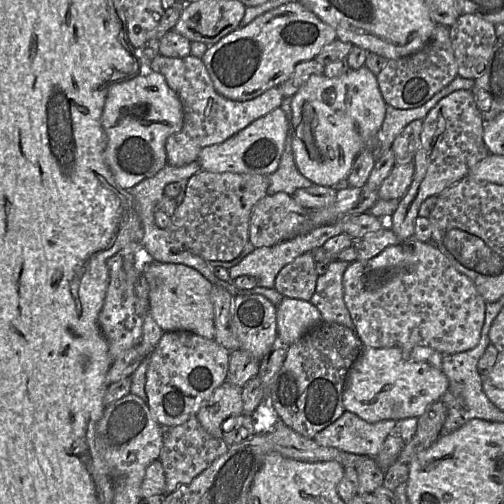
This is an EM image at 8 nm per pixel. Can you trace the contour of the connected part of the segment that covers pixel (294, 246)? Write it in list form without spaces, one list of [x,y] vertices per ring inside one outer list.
[[[339,223],[319,225],[277,245],[255,248],[239,263],[228,269],[230,278],[234,280],[239,276],[248,275],[254,277],[260,287],[275,288],[276,276],[285,265],[303,253],[322,247],[328,239],[342,233]]]

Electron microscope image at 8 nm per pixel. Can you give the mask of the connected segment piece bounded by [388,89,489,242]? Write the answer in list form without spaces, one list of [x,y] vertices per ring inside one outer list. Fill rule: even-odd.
[[[466,89],[455,90],[440,99],[423,119],[420,144],[414,156],[412,182],[404,196],[399,199],[396,210],[388,220],[388,226],[393,230],[399,242],[414,236],[415,220],[426,198],[438,196],[446,188],[467,176],[482,159],[488,156],[489,151],[483,142],[483,128],[483,116],[476,106],[471,90]]]

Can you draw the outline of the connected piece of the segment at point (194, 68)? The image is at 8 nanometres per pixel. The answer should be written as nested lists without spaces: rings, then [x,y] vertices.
[[[191,54],[182,58],[157,55],[146,65],[146,69],[163,75],[168,86],[177,94],[182,103],[184,111],[182,129],[172,134],[165,145],[167,165],[173,167],[182,167],[197,161],[203,148],[226,141],[256,119],[281,107],[283,100],[279,86],[272,87],[250,100],[227,99],[215,90],[202,59]]]

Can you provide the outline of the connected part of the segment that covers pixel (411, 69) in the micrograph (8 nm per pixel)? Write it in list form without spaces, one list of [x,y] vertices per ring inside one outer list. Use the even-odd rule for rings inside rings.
[[[436,24],[430,40],[421,50],[402,58],[388,60],[376,77],[386,104],[398,109],[413,109],[425,104],[457,75],[449,27]]]

